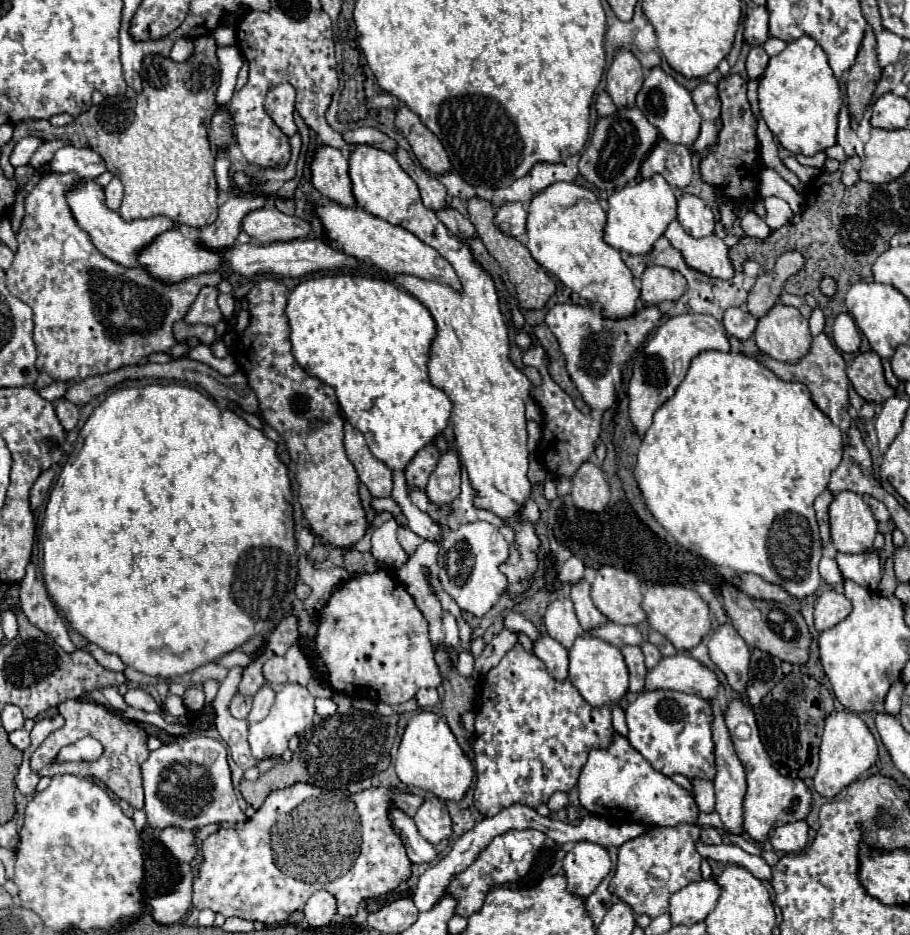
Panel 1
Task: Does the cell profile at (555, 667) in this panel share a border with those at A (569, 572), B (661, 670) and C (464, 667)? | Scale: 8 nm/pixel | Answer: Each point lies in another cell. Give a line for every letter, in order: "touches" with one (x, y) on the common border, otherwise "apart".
A: apart
B: apart
C: apart

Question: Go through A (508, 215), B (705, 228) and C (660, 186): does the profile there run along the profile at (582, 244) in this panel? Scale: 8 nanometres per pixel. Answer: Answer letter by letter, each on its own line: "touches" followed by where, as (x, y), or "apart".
A: touches (526, 221)
B: apart
C: touches (603, 233)

